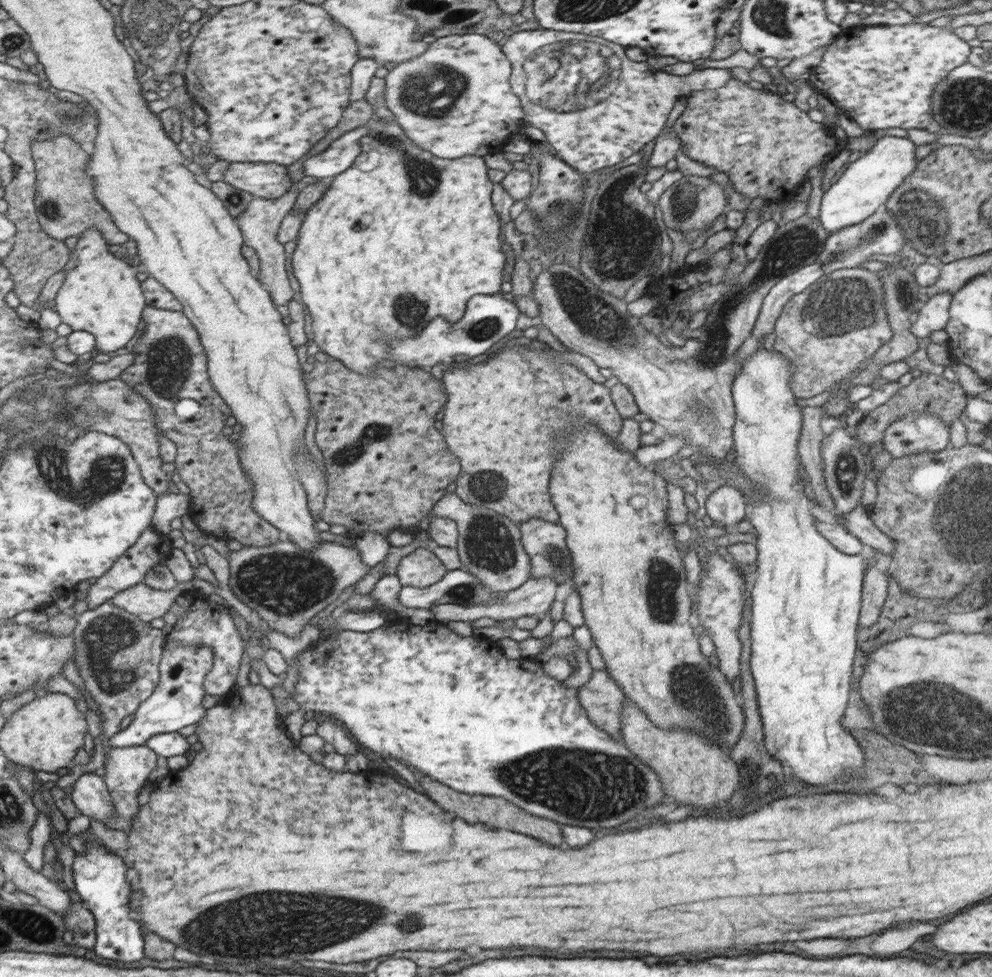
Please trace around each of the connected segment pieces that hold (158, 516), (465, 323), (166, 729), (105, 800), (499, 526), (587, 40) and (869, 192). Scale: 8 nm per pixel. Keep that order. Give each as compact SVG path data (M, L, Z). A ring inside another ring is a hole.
M164 492L157 500L156 511L152 515L154 529L163 535L168 535L172 530L171 521L188 514L189 500L188 494Z
M477 294L468 299L461 320L450 324L444 317L438 316L424 330L420 330L417 338L407 338L402 340L402 344L400 340L386 340L386 352L392 354L399 365L416 366L424 370L438 364L462 364L486 353L508 333L516 330L520 313L518 306L507 295Z
M164 642L164 654L161 660L161 680L157 690L146 699L130 725L111 737L108 741L112 747L140 746L152 736L178 732L184 726L197 724L205 718L206 708L202 708L202 698L206 696L205 679L213 668L214 652L212 647L194 647L194 645L178 645Z
M84 773L73 784L72 802L82 815L98 820L107 826L115 818L115 807L110 791L101 776Z
M452 492L446 494L435 502L432 509L427 516L424 518L424 522L429 519L429 516L442 516L442 518L451 518L456 522L457 529L459 530L459 538L457 544L458 556L460 556L460 562L466 572L474 574L476 580L490 588L493 592L507 593L512 589L520 587L532 576L532 564L530 564L530 556L526 554L524 546L522 546L522 532L520 532L519 524L507 518L503 514L498 514L496 511L484 508L478 504L466 504L458 496L458 494Z
M537 26L511 30L500 45L512 64L510 86L521 100L525 112L524 123L540 128L546 135L547 143L553 146L554 153L581 174L614 166L635 152L642 151L644 145L656 140L663 132L668 114L680 96L688 97L693 90L713 91L733 78L726 68L704 68L688 76L674 76L648 66L646 60L630 60L620 44Z
M880 138L872 150L866 151L866 154L850 163L838 181L823 194L819 216L822 226L832 233L858 224L884 207L892 192L918 167L916 148L908 138Z

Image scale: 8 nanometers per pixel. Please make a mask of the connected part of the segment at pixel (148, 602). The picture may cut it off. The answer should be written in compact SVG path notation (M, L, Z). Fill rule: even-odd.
M191 580L178 581L170 590L157 589L142 582L121 591L110 602L134 615L138 615L143 621L150 622L154 618L162 618L168 614L180 596L189 592L191 588Z

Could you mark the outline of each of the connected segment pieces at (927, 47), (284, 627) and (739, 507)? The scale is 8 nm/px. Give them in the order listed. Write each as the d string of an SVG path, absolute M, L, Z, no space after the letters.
M860 25L842 30L807 77L866 133L888 128L925 129L933 127L934 88L954 68L972 60L973 51L949 25Z
M285 535L270 546L243 546L240 551L230 551L228 562L228 584L236 597L258 612L265 624L268 624L268 628L291 637L297 637L313 616L336 601L348 586L364 578L371 568L360 560L360 552L356 548L322 540L314 550L302 550L290 538L285 538Z
M734 485L717 488L706 500L706 514L722 527L735 529L748 514L745 496Z

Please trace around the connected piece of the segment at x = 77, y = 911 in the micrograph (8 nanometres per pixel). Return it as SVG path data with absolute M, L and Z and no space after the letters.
M72 902L68 912L62 914L62 918L64 918L66 930L74 933L74 944L86 950L88 948L92 950L97 938L94 914L88 908L74 908L74 902Z

